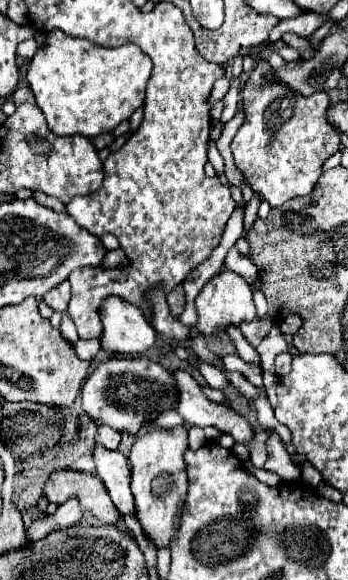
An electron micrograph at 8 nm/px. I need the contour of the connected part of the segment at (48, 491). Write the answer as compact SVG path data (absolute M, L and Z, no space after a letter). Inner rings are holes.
M71 468L55 470L49 474L47 484L43 486L43 494L53 504L61 504L69 496L77 496L83 512L93 514L103 524L115 524L121 516L113 506L101 478L91 472L79 472Z

